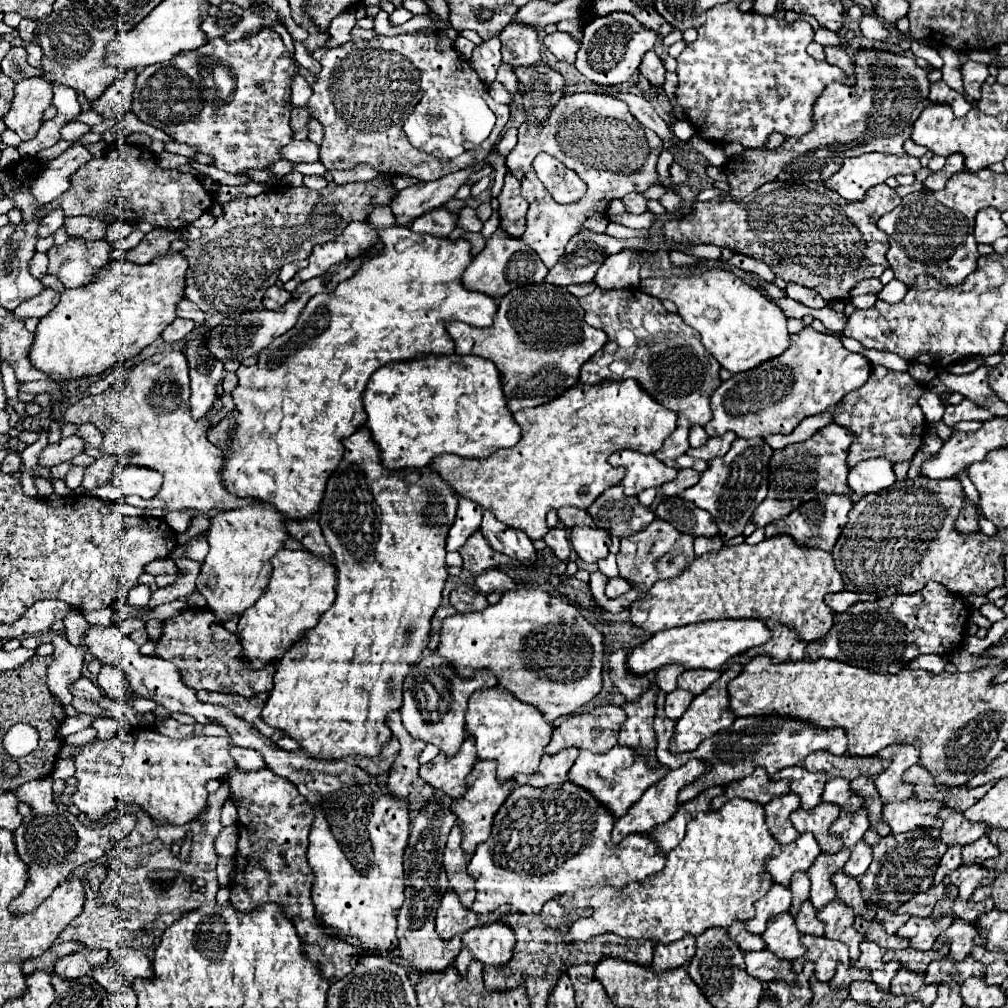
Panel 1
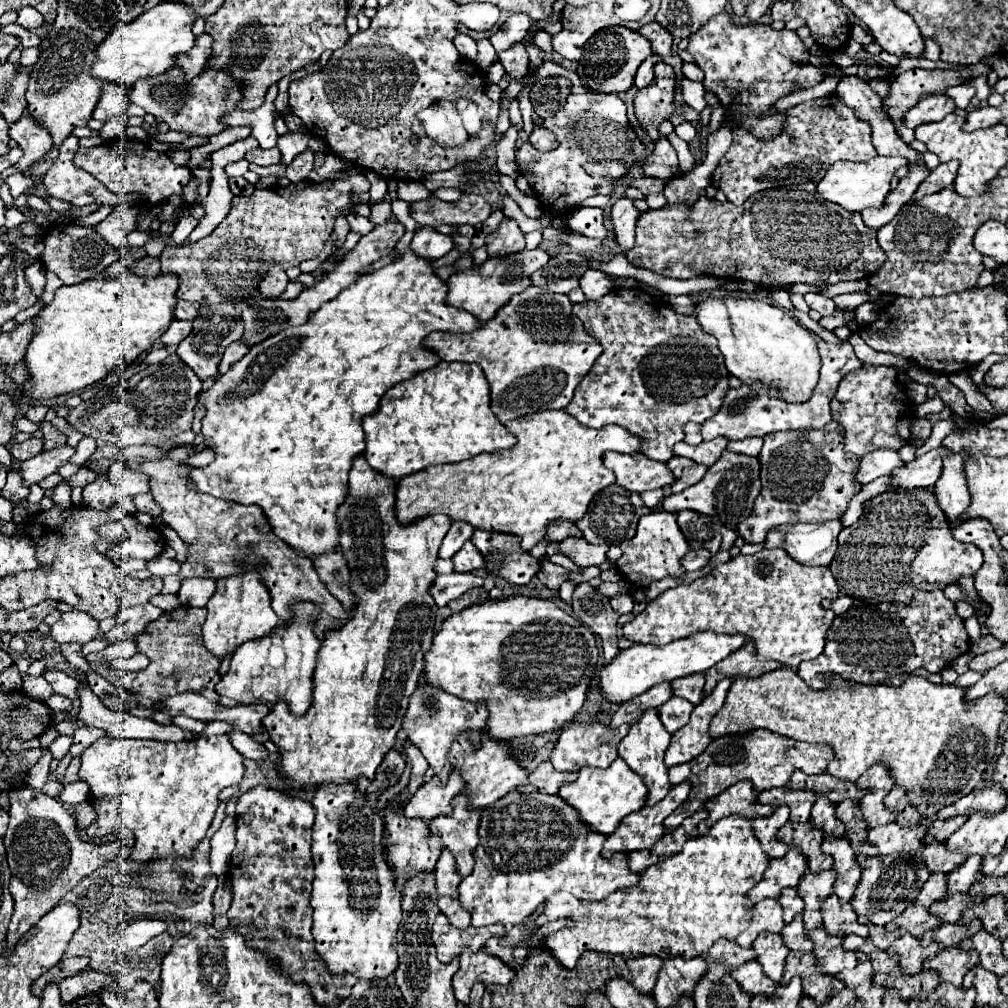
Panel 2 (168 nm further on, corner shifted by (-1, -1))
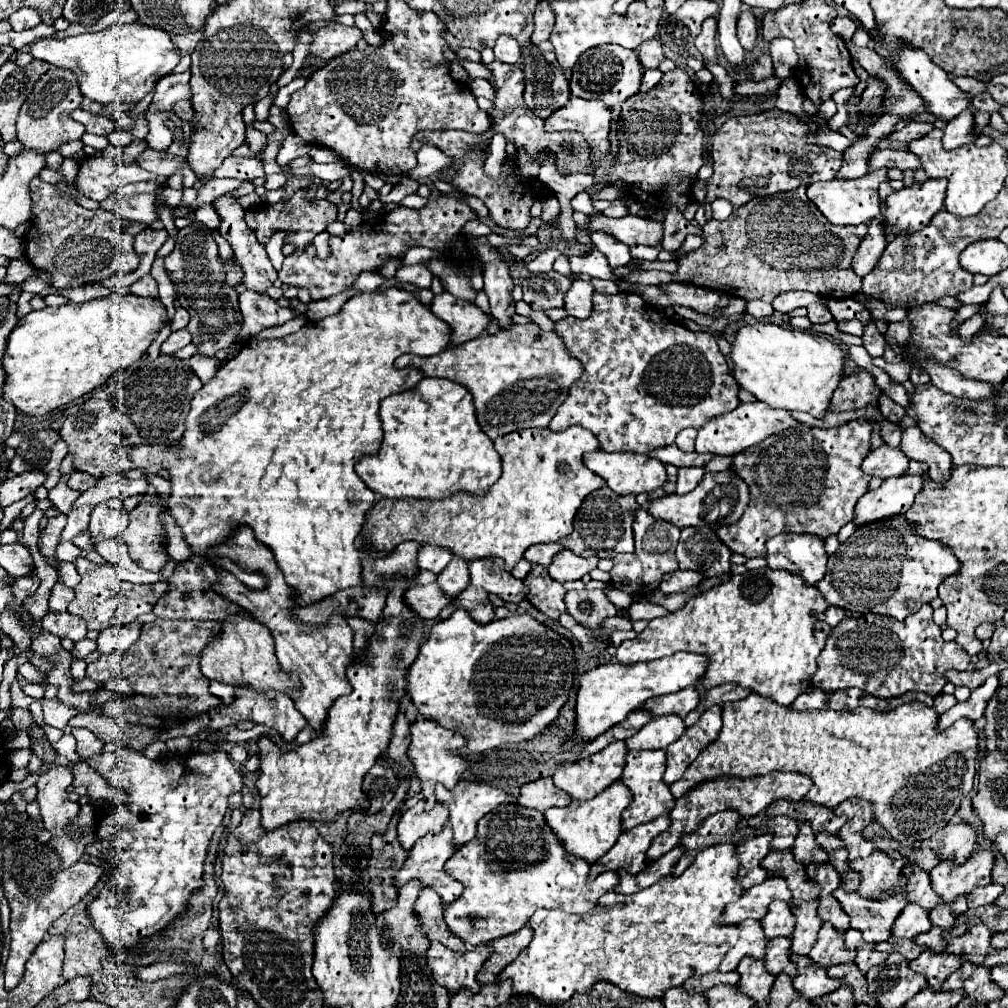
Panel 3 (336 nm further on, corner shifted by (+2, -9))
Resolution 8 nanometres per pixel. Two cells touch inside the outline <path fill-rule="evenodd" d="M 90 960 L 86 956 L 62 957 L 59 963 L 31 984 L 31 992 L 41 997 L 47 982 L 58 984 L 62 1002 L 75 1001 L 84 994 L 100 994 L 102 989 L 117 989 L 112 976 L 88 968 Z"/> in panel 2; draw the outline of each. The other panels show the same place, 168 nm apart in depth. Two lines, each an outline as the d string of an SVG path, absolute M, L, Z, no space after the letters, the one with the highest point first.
M86 956L62 957L59 963L52 969L47 970L43 975L36 978L31 984L31 992L41 997L44 985L47 982L58 984L58 981L65 977L71 977L85 970L89 966L90 960Z
M86 968L75 976L65 977L58 981L62 1002L75 1001L75 998L88 993L100 994L102 989L106 988L117 989L115 979L91 968Z

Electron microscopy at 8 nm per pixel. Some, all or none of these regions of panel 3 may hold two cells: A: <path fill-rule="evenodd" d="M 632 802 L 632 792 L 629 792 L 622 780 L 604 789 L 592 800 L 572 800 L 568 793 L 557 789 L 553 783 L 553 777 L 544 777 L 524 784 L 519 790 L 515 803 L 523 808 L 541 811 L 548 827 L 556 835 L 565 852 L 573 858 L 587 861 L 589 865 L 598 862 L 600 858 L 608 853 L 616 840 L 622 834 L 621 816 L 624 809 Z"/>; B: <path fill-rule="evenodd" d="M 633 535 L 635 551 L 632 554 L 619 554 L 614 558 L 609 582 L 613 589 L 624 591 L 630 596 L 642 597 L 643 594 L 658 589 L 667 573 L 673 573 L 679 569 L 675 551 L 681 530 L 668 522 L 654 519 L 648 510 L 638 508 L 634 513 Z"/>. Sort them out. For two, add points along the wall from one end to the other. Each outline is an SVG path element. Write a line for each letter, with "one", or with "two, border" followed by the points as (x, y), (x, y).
A: two, border (572, 801), (565, 806), (547, 808), (543, 812)
B: one

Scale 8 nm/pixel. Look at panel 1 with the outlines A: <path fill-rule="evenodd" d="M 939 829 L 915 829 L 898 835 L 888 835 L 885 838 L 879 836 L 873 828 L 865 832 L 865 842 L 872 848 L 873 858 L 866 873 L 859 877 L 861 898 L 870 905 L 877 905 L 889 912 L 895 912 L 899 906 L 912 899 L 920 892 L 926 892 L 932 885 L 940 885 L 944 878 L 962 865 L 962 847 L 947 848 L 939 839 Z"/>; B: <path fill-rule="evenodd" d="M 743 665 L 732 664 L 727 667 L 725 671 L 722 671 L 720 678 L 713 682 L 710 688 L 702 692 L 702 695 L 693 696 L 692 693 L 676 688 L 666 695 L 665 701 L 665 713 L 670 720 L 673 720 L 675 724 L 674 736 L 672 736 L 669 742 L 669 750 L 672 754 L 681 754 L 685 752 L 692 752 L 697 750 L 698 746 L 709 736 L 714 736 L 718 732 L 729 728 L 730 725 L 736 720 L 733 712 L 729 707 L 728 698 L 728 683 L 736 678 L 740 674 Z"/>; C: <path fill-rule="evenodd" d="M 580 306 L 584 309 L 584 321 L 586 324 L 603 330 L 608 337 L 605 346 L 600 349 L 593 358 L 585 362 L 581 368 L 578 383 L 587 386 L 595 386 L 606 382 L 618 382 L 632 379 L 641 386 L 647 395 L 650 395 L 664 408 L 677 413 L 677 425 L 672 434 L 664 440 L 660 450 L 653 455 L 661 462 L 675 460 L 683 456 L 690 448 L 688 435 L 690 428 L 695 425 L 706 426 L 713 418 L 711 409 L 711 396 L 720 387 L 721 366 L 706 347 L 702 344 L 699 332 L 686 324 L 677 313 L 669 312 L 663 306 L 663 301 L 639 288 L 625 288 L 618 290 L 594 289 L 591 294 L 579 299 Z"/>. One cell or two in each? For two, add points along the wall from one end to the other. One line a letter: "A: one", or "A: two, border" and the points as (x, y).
A: two, border (947, 848), (939, 859), (931, 881), (932, 884)
B: two, border (695, 697), (684, 713), (675, 721)
C: one

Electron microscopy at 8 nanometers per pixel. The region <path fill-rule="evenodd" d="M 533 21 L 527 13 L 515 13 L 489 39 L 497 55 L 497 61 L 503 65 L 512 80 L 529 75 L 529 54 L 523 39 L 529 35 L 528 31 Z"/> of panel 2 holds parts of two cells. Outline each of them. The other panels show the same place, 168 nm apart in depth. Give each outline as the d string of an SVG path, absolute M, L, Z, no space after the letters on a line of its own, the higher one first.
M515 13L511 15L489 39L495 50L496 55L509 49L511 45L519 41L524 41L525 36L533 24L533 19L527 16L527 13Z
M524 41L516 42L509 49L498 53L497 61L503 65L504 70L507 75L512 77L512 80L518 80L529 75L529 54Z

